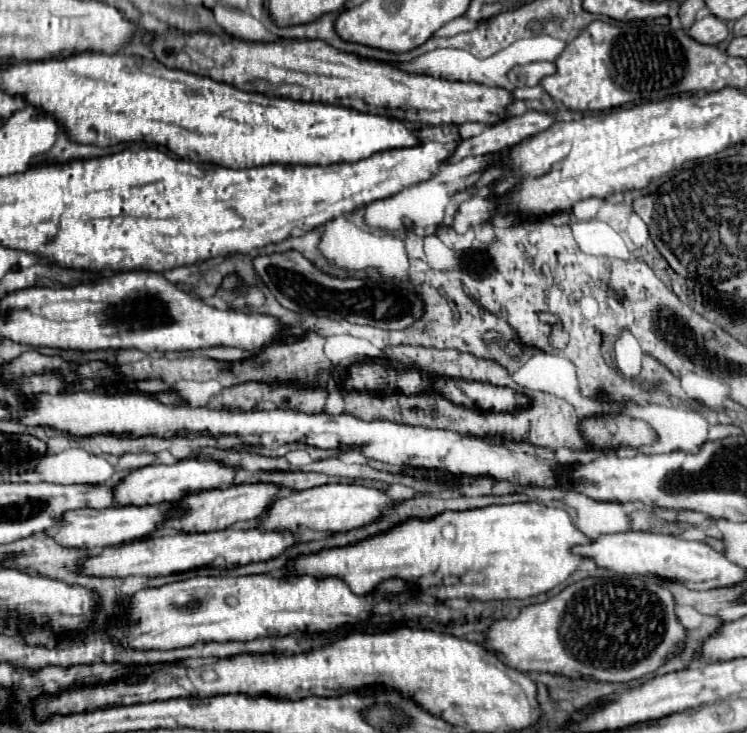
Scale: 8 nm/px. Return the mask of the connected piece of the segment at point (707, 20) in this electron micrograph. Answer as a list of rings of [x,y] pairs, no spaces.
[[[707,15],[699,21],[693,23],[693,27],[689,29],[689,35],[693,39],[697,39],[699,43],[707,43],[707,45],[719,45],[727,39],[729,29],[727,23],[715,15]]]

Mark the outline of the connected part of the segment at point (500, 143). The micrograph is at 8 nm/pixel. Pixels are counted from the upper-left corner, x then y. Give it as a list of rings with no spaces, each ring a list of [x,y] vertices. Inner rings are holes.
[[[527,111],[521,117],[503,119],[495,125],[489,125],[481,135],[463,139],[457,145],[457,149],[455,149],[455,153],[451,155],[449,161],[457,163],[457,161],[461,161],[465,157],[471,157],[471,155],[487,155],[487,153],[503,151],[505,147],[517,145],[517,143],[545,131],[553,123],[555,123],[553,115],[537,113],[537,111]]]

